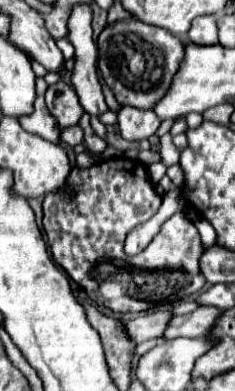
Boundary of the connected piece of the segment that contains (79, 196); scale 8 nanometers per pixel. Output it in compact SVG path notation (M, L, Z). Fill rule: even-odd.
M125 157L107 159L87 169L75 165L71 171L75 195L47 195L43 201L43 229L53 259L87 291L89 299L115 313L137 313L151 307L157 309L157 305L169 305L173 299L183 301L195 297L205 285L199 269L203 243L195 223L183 211L177 211L163 223L159 237L149 243L143 255L125 255L125 235L155 215L161 205L161 197L145 171L147 167L143 163Z

